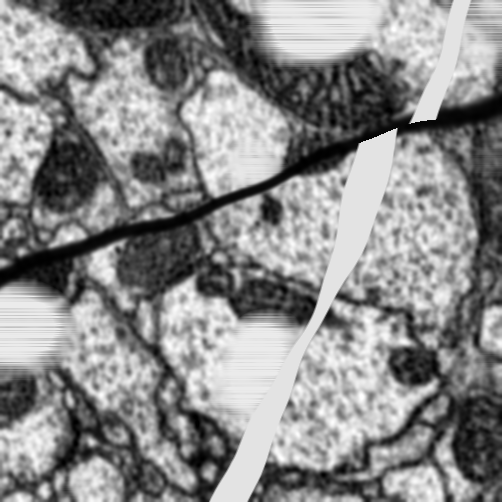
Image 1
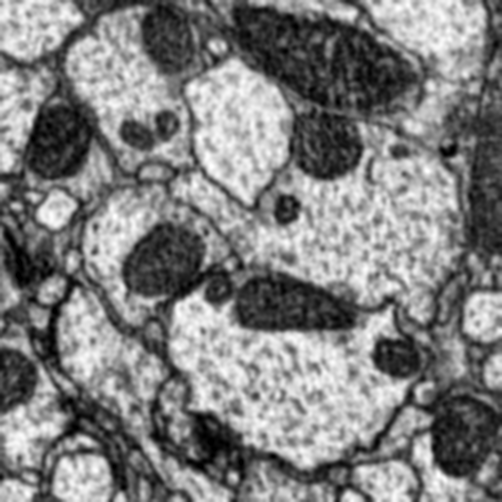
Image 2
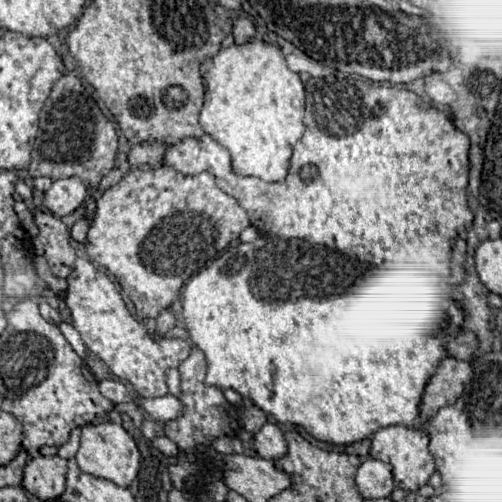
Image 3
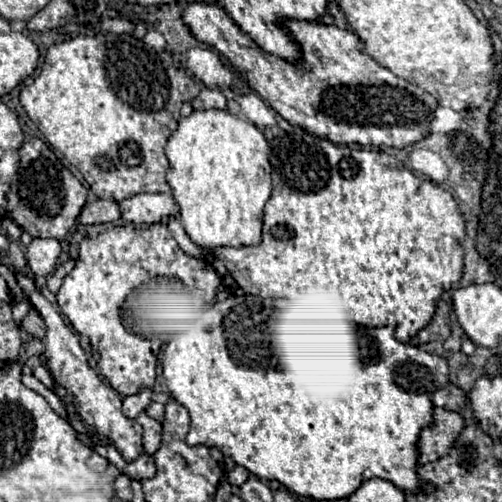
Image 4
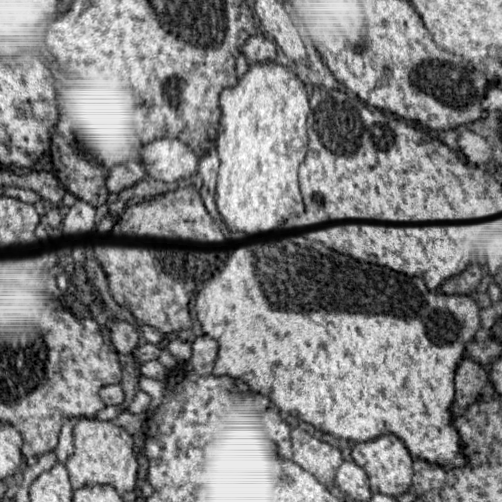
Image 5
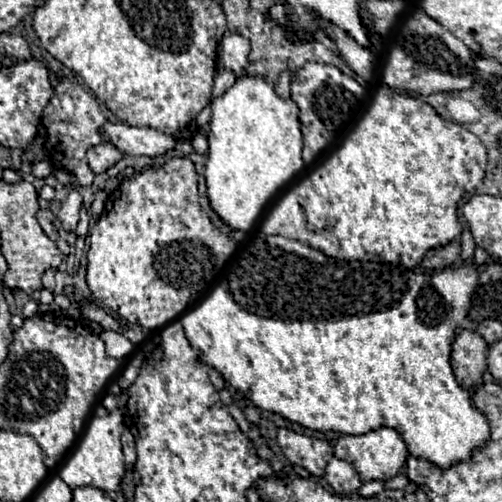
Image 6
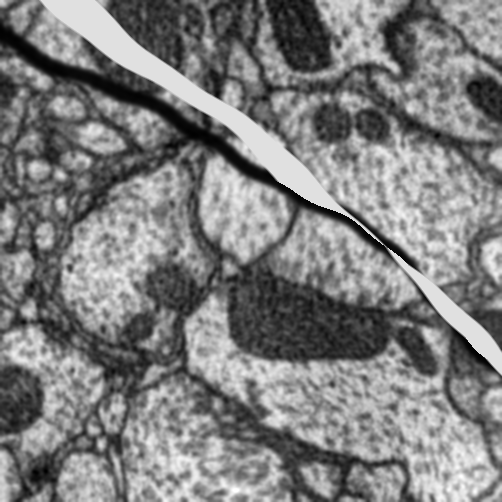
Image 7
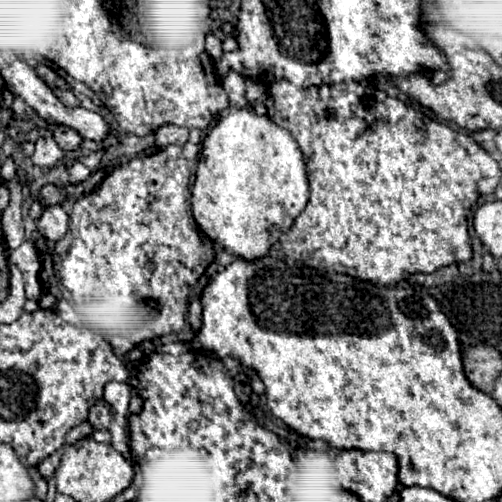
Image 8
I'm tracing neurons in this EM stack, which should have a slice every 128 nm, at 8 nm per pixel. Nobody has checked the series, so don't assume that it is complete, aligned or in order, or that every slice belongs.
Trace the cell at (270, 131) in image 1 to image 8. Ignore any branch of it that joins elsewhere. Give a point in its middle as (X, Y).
(252, 182)

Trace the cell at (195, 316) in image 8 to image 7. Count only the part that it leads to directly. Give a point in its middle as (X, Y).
(152, 375)

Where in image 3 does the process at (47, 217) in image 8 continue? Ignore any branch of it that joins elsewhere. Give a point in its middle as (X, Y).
(66, 196)

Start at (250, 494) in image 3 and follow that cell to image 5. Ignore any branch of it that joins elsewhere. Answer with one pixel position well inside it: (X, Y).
(300, 493)

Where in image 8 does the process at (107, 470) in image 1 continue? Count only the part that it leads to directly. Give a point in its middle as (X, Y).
(93, 473)

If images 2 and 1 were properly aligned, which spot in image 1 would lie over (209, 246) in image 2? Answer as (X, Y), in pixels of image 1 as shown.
(200, 241)

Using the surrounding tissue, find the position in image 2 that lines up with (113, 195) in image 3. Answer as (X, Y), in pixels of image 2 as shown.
(102, 210)

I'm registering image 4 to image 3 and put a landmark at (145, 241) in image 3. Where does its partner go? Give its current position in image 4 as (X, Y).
(123, 302)

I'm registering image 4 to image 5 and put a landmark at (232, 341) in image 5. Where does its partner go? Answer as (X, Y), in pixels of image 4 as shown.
(200, 400)

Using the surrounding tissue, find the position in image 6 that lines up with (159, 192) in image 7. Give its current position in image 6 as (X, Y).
(166, 181)

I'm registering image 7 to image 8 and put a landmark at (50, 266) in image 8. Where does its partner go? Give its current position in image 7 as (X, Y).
(40, 277)

